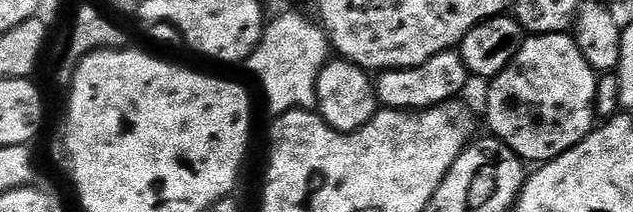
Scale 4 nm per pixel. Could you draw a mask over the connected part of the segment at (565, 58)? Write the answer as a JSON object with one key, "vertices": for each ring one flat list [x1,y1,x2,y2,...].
{"vertices":[[568,32,526,36,515,59,488,82,488,132,511,147,522,162,554,161,593,132,598,78]]}

